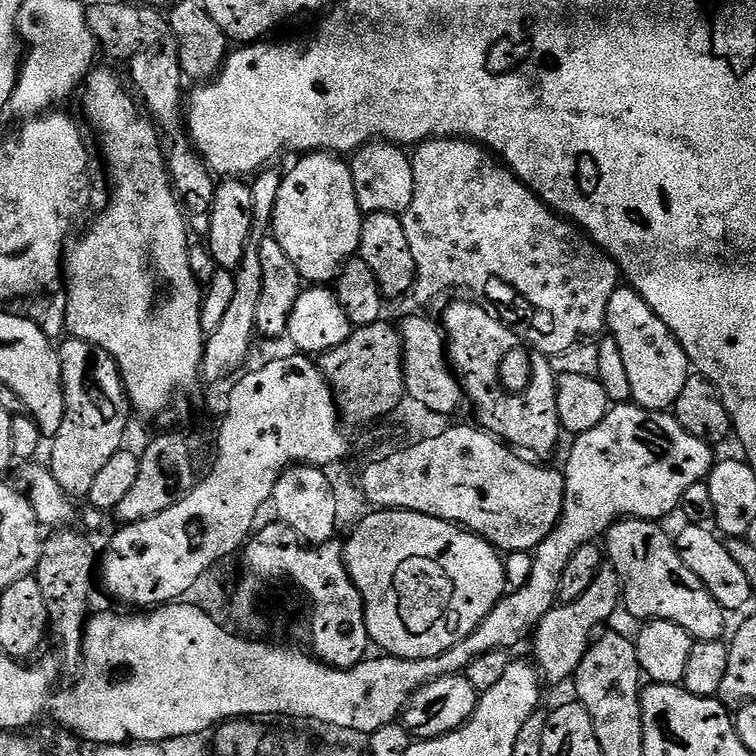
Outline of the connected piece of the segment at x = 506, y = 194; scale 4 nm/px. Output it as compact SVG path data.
M429 138L424 143L415 145L410 159L414 174L414 198L410 198L410 206L402 213L402 219L406 230L406 242L410 246L410 254L414 254L417 274L414 296L417 296L422 303L428 304L431 300L438 299L443 292L450 291L451 288L484 288L491 280L500 280L502 295L510 295L513 288L518 295L524 296L525 302L532 307L532 317L528 320L528 340L533 344L531 347L535 351L542 352L549 358L570 350L585 338L595 337L592 336L595 332L603 333L605 331L606 306L610 306L610 298L614 294L614 290L621 287L622 273L619 266L613 262L612 257L607 256L601 250L599 244L592 243L571 220L553 212L547 204L543 204L536 193L531 192L507 166L501 163L483 144L475 140Z

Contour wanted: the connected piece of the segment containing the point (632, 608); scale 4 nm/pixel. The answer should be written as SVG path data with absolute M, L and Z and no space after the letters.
M625 518L617 520L606 533L606 541L608 540L606 560L620 579L623 607L625 609L628 607L629 614L637 616L640 622L651 619L674 622L682 626L682 630L690 633L693 641L721 639L725 635L723 633L724 619L726 619L724 607L710 594L710 590L706 590L706 586L702 586L698 574L694 574L694 570L690 570L686 567L686 562L678 558L675 539L671 535L667 536L660 527L661 525L654 520Z

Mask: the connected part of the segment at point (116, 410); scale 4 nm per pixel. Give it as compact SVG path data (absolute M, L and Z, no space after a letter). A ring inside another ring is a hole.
M68 338L64 345L59 345L58 351L66 414L62 418L62 427L58 434L50 440L50 467L54 482L62 486L68 497L84 498L102 466L106 466L106 462L110 462L110 458L114 458L114 454L125 447L124 431L128 428L130 405L118 366L106 350L85 340Z

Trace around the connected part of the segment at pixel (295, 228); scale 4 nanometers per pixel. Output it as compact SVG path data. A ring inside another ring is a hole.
M309 152L287 173L283 173L271 235L294 262L301 281L312 286L328 286L335 281L340 265L353 259L360 250L360 227L364 216L354 194L354 178L347 159L331 152Z

